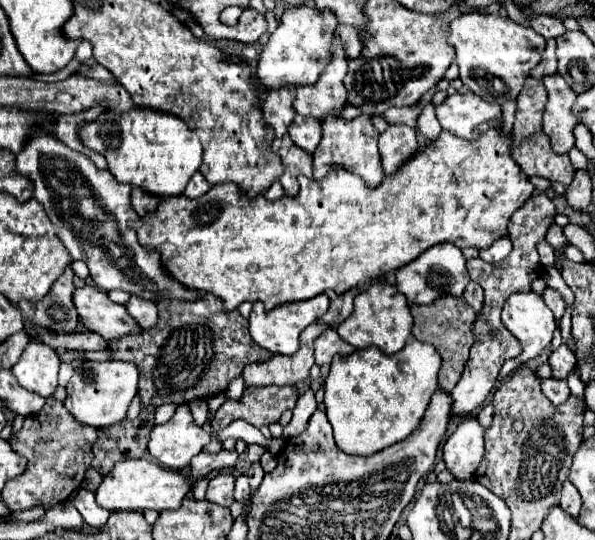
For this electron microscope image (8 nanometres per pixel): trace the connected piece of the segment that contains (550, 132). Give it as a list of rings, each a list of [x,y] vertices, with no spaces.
[[[549,75],[543,79],[547,89],[547,107],[543,115],[545,135],[551,139],[555,153],[567,153],[575,145],[573,127],[579,123],[579,117],[573,115],[571,107],[575,101],[573,89],[565,83],[561,75]]]

